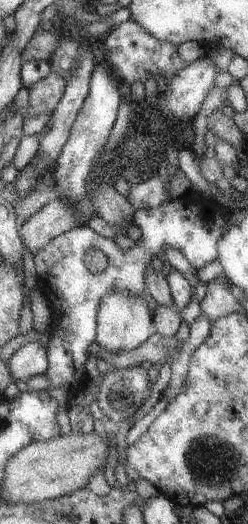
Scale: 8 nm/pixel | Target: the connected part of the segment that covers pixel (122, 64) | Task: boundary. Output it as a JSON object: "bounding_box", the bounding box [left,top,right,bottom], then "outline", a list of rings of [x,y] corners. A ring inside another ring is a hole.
{"bounding_box":[104,20,186,84],"outline":[[[128,20],[122,26],[114,28],[114,32],[108,36],[108,40],[104,42],[104,50],[106,50],[106,60],[112,64],[112,70],[116,72],[116,76],[122,76],[128,84],[136,84],[136,82],[146,82],[146,78],[152,74],[154,78],[158,78],[160,74],[166,76],[166,82],[170,82],[170,78],[180,72],[186,64],[176,56],[176,46],[168,44],[168,42],[160,42],[156,40],[146,28],[142,28],[138,22]]]}

